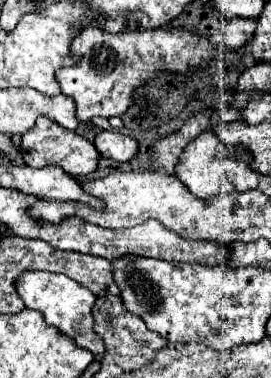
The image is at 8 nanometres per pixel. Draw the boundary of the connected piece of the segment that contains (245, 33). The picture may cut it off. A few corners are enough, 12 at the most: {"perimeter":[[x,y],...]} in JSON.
{"perimeter":[[255,20],[225,24],[225,44],[245,46],[255,36]]}

